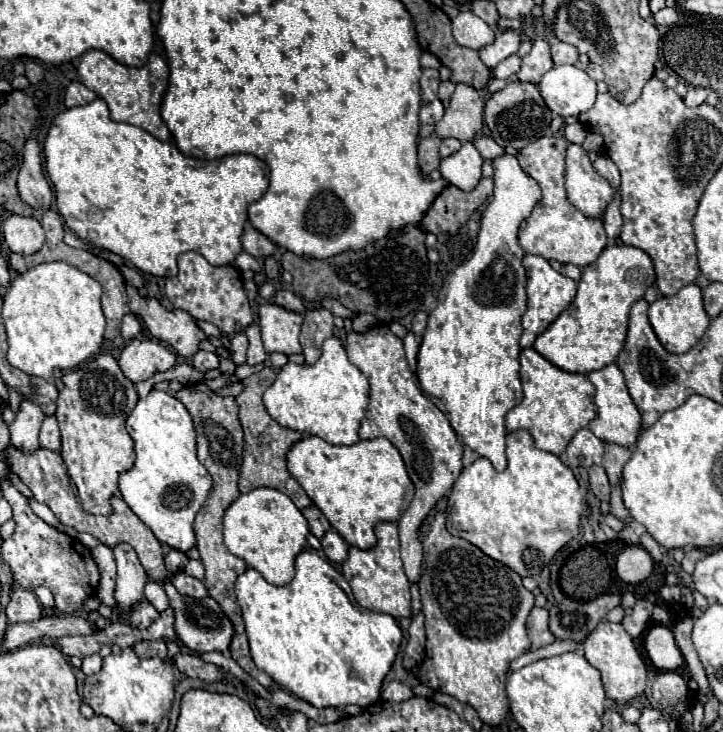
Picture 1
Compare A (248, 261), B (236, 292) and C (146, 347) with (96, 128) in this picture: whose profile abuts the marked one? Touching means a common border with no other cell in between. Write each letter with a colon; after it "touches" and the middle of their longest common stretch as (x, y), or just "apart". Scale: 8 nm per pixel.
A: touches (236, 256)
B: touches (200, 255)
C: apart

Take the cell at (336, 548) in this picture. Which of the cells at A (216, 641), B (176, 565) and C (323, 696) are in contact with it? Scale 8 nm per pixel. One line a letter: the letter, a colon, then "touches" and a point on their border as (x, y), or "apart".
A: apart
B: apart
C: touches (327, 558)

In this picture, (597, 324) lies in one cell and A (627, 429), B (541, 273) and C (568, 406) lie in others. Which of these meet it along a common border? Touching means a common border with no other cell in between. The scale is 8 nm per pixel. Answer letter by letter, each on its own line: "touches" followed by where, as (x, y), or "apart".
A: touches (600, 368)
B: touches (558, 315)
C: touches (556, 365)

